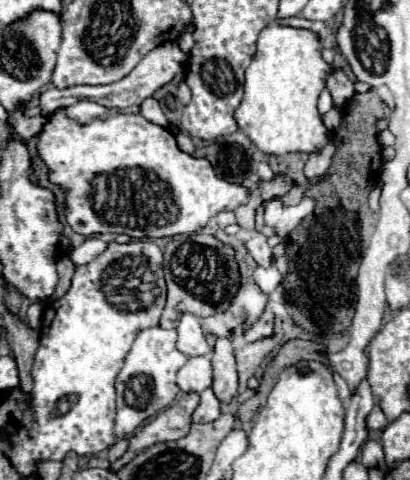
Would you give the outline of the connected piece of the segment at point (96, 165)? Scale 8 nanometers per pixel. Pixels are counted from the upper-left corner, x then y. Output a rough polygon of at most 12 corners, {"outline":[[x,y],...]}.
{"outline":[[61,109],[37,153],[75,233],[191,235],[249,189],[171,131]]}

